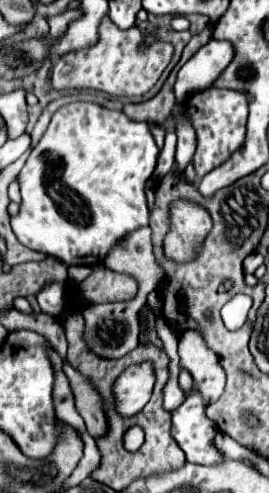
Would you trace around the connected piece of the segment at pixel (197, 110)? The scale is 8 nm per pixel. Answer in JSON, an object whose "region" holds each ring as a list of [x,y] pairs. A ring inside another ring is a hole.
{"region":[[[210,87],[206,91],[200,91],[198,95],[192,95],[186,101],[186,107],[198,133],[198,149],[194,153],[192,163],[194,163],[196,175],[204,177],[210,169],[216,169],[218,165],[222,165],[236,149],[242,147],[246,139],[248,101],[246,101],[246,95],[242,95],[240,91]]]}

